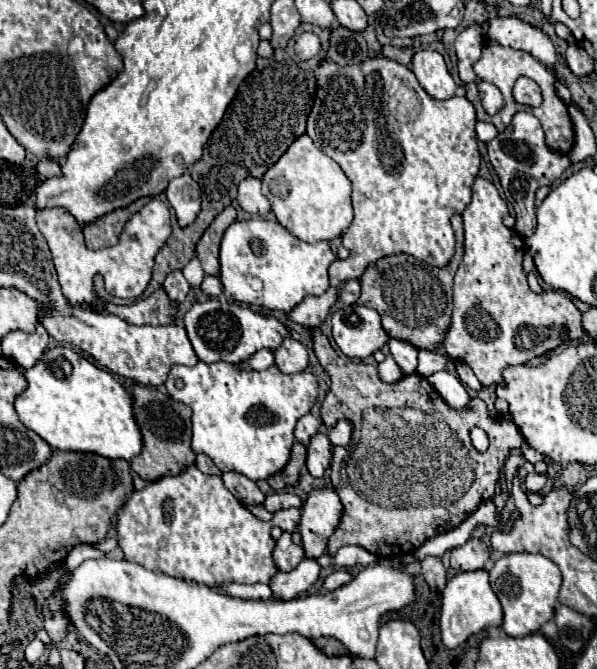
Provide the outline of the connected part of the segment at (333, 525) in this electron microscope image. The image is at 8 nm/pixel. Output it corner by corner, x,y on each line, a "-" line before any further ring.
320,486
308,492
298,524
308,558
318,558
326,552
328,538
340,524
342,510
342,502
332,486

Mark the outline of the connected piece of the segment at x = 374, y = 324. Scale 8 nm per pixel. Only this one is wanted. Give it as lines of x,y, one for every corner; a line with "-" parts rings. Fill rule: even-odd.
342,306
332,312
332,336
348,358
366,358
388,344
380,314
366,306

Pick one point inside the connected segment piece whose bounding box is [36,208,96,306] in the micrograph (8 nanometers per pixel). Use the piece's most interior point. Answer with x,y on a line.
74,263

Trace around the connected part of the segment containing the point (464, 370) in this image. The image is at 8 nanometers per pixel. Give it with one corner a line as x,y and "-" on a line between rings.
456,360
456,362
454,362
454,366
456,366
458,378
460,378
460,382
462,382
464,386
468,386
468,388
472,388
472,390
482,390
480,380
478,380
478,378
476,378
476,374
468,368
468,364
464,364
464,362

